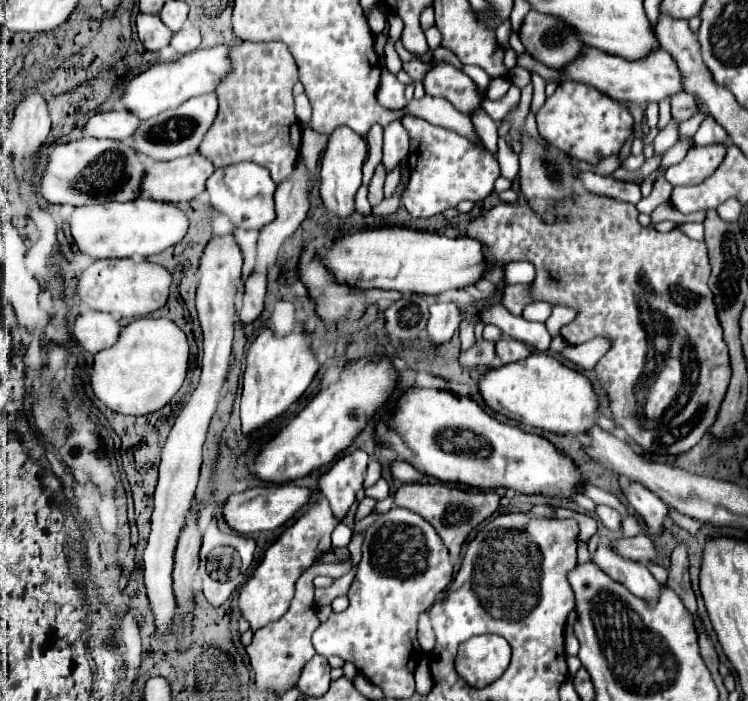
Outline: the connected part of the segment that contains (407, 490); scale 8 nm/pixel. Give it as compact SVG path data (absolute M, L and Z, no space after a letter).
M402 484L398 488L398 492L394 494L394 502L400 508L408 508L416 514L420 514L422 518L430 520L430 524L434 524L436 532L442 534L442 540L446 544L446 548L450 550L450 556L456 558L460 554L462 542L468 538L468 534L486 518L490 518L498 504L500 504L500 496L494 490L488 492L464 492L458 488L448 488L448 486L440 486L440 484Z

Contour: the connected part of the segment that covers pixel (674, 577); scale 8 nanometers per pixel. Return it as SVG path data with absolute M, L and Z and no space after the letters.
M680 542L672 552L672 568L668 584L686 604L686 608L696 616L696 596L690 586L690 574L688 574L688 546Z

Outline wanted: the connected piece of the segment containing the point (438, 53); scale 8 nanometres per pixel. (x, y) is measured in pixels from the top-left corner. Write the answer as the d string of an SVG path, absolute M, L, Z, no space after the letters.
M438 47L436 50L432 51L433 59L436 61L445 61L462 69L463 64L460 62L458 57L449 49Z

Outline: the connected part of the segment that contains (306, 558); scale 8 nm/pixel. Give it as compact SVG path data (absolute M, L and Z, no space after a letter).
M320 496L314 504L308 506L308 510L282 532L282 536L266 550L262 564L256 568L252 578L246 582L246 586L240 588L238 606L242 610L242 616L250 622L250 628L256 632L258 628L266 626L268 622L278 620L290 606L294 598L294 584L300 578L300 574L310 568L320 556L328 554L332 548L330 536L332 530L338 526L338 518L332 514L330 504L324 496Z

